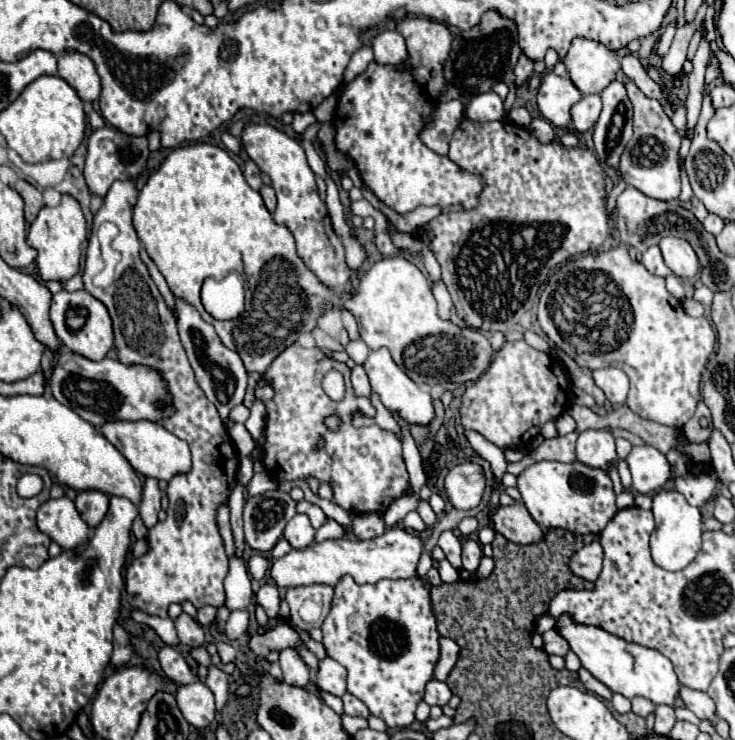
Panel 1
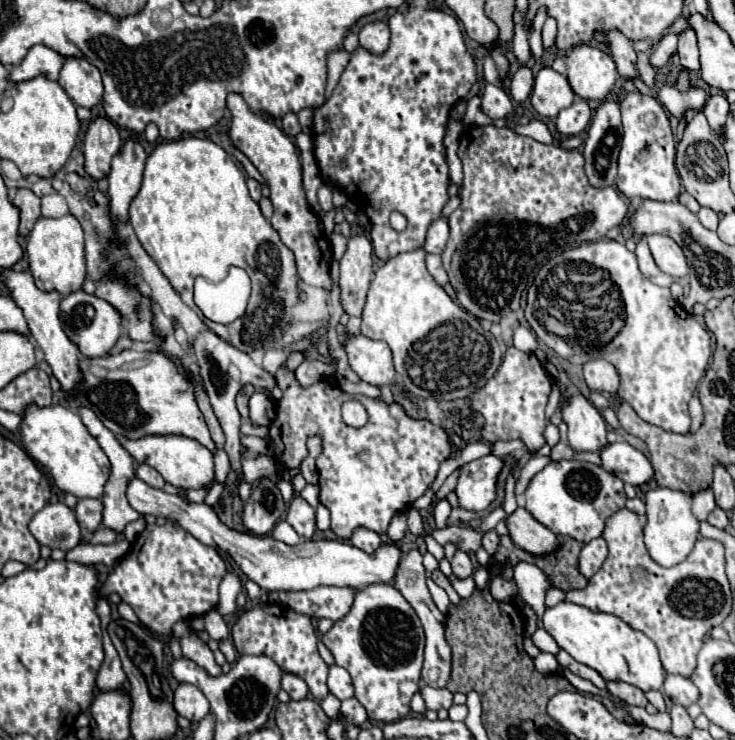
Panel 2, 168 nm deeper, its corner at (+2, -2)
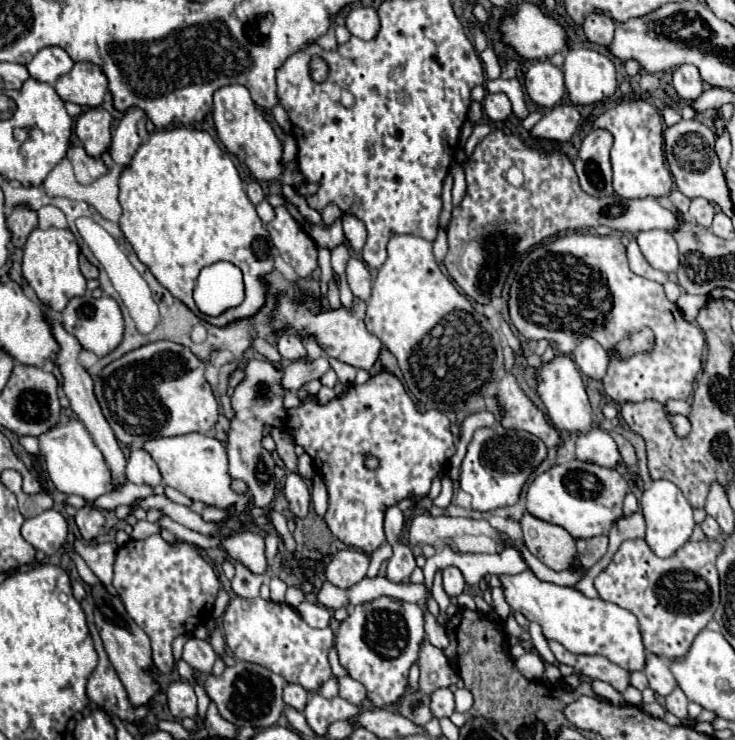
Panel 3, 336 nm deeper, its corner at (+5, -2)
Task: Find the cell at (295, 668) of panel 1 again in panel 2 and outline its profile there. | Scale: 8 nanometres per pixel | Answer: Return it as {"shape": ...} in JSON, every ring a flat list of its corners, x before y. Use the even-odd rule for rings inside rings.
{"shape":[[282,673,282,689,290,695,290,699,304,699,308,695,308,685,292,673]]}

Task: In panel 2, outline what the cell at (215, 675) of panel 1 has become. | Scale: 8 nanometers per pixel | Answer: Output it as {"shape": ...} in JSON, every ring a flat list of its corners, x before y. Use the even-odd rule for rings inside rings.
{"shape":[[188,633,180,639,182,645,182,655,190,661,194,661,196,665,200,665,202,669,206,669,206,673,210,677,218,677,222,675,220,665,214,661,214,653,210,651,210,647,196,635,196,633]]}

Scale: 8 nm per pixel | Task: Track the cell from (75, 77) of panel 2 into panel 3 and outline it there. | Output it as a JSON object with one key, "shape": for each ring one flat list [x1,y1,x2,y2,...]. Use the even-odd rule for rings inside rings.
{"shape":[[75,63,75,67,55,83,55,91,63,101,81,107,99,107,107,89,107,77,95,63]]}

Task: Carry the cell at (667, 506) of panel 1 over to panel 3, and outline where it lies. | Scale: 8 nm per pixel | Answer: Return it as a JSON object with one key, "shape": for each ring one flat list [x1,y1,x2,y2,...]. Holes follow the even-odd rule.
{"shape":[[667,479,653,481,651,487,647,487,643,497,641,497,641,509,643,509,645,523,647,523,645,541,655,551,655,555,659,555,659,557,673,555,679,547,683,547,683,543,689,541,689,537,693,533,693,527,695,527,693,509,691,509,689,501,685,499,685,495,681,493,681,489,675,483,667,481]]}

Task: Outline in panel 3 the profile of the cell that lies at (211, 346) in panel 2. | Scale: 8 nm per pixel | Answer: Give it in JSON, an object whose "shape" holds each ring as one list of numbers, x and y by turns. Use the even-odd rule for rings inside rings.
{"shape":[[319,357,313,363,307,363,303,359,287,363,287,365,283,365,283,371,285,371,285,375,283,375,283,387,297,391,303,383,307,383,311,379,319,379,329,367,331,365,329,365,327,357]]}

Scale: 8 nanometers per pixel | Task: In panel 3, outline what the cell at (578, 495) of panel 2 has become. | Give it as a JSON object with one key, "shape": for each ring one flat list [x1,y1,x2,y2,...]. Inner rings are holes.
{"shape":[[573,459,535,477,527,491,527,511,537,519,567,529,575,539,587,539,609,533,613,523,621,517,627,491,629,483,617,469]]}

